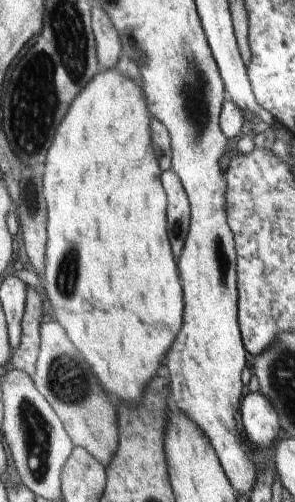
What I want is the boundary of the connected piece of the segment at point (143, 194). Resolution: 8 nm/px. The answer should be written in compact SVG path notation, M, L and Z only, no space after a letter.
M116 67L108 71L96 73L74 97L68 113L64 115L62 123L56 127L56 133L52 137L52 145L46 153L46 161L42 165L42 195L46 199L46 255L44 255L44 275L40 279L42 289L46 291L46 311L52 315L56 323L64 329L66 337L72 341L72 345L80 351L84 361L92 367L94 377L98 379L100 387L108 393L112 401L122 403L138 403L142 397L142 391L146 383L156 375L158 365L164 361L162 355L170 349L172 341L176 339L180 327L182 327L182 307L184 307L184 295L180 287L178 267L176 259L170 249L168 241L168 229L166 229L166 193L160 183L162 169L156 161L156 153L152 153L152 139L150 139L150 113L146 109L146 97L144 91L124 73L120 73Z

